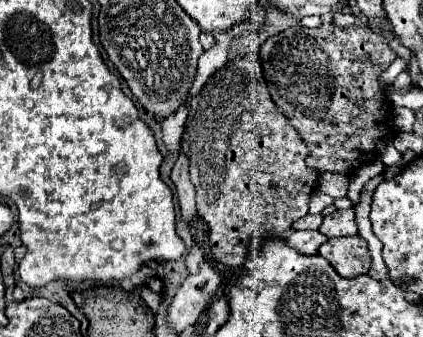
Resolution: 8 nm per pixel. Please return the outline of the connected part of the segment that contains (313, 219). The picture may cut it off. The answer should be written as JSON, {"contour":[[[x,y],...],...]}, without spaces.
{"contour":[[[305,215],[305,217],[301,217],[299,221],[295,221],[293,229],[297,229],[297,231],[299,231],[299,229],[319,229],[321,221],[323,221],[321,215]]]}

